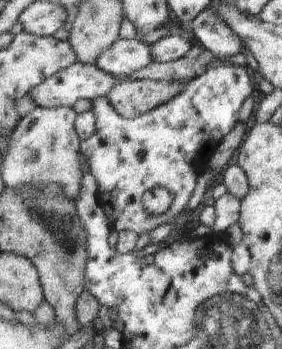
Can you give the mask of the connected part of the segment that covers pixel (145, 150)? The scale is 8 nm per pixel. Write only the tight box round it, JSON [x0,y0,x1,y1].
[82,63,255,235]

